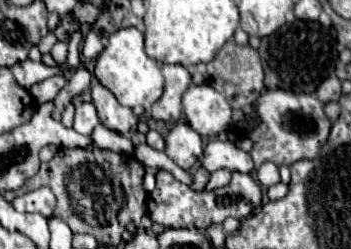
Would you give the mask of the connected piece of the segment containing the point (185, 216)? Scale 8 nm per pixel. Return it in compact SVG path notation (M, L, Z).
M159 169L157 187L149 195L147 209L149 209L149 217L163 227L173 227L173 229L185 227L185 229L203 229L205 231L209 225L223 223L227 217L235 217L235 219L249 217L253 213L253 209L257 209L261 205L261 199L263 199L261 187L251 175L233 173L231 183L227 187L215 189L211 193L201 193L201 191L193 191L189 185L179 183L169 171Z

